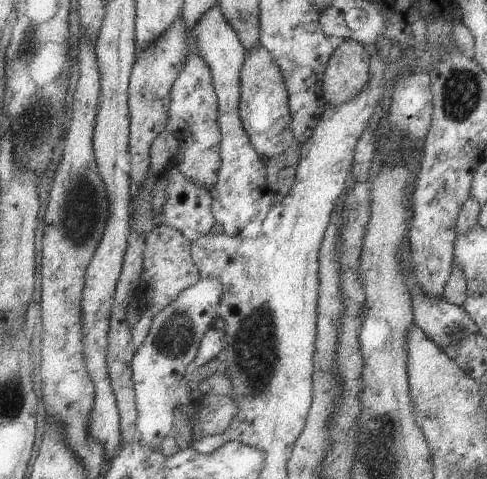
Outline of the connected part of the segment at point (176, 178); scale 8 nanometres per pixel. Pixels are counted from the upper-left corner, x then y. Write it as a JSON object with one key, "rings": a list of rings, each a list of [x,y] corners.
{"rings":[[[171,164],[169,167],[169,198],[164,206],[163,215],[159,217],[157,223],[180,230],[192,242],[198,241],[201,237],[210,234],[214,223],[217,223],[212,211],[213,195],[204,186],[188,179],[176,166]]]}

